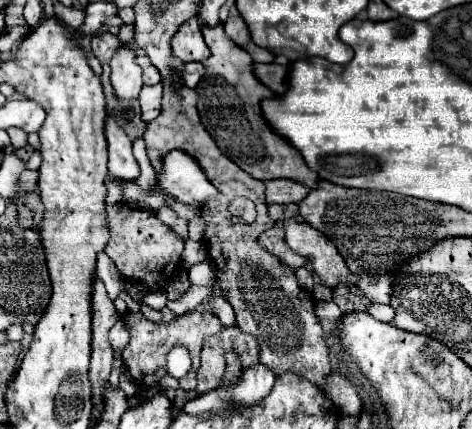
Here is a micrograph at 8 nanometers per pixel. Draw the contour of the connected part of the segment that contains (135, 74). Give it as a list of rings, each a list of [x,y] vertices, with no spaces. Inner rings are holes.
[[[126,45],[116,51],[112,65],[110,83],[114,87],[114,95],[120,103],[134,101],[140,95],[142,89],[142,69],[134,63],[134,51],[130,51]]]

